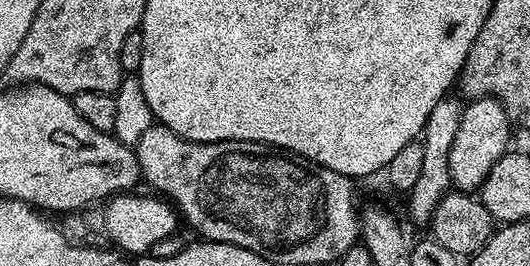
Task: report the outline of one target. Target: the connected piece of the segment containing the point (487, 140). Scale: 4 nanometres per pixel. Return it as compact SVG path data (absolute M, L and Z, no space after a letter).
M489 96L470 101L461 114L457 134L453 134L453 146L449 149L449 174L452 185L458 191L474 193L483 185L485 174L493 170L493 162L509 151L513 125L505 110Z

